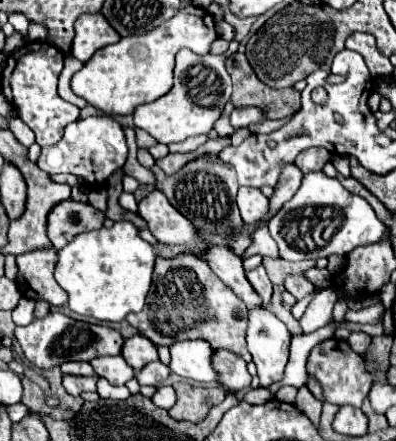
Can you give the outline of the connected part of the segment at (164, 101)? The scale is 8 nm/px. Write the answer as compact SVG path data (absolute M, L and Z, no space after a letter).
M187 48L179 50L173 88L159 100L141 104L133 112L135 126L149 132L161 144L181 142L181 140L185 140L189 136L197 136L197 134L209 134L213 124L217 122L223 106L227 104L227 100L231 96L231 76L225 70L225 56L227 54L199 56Z

